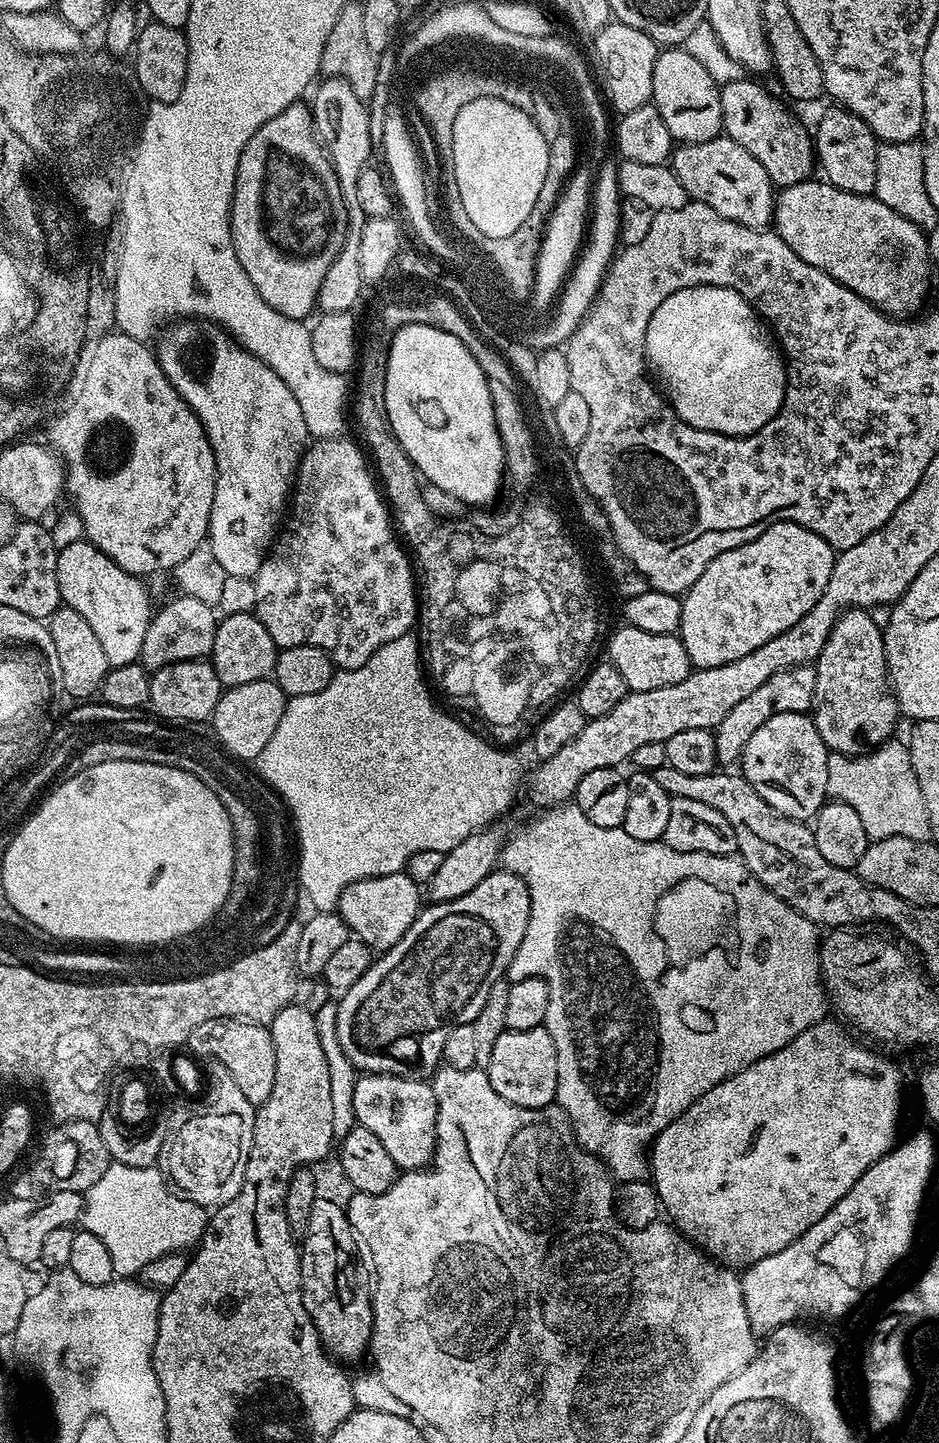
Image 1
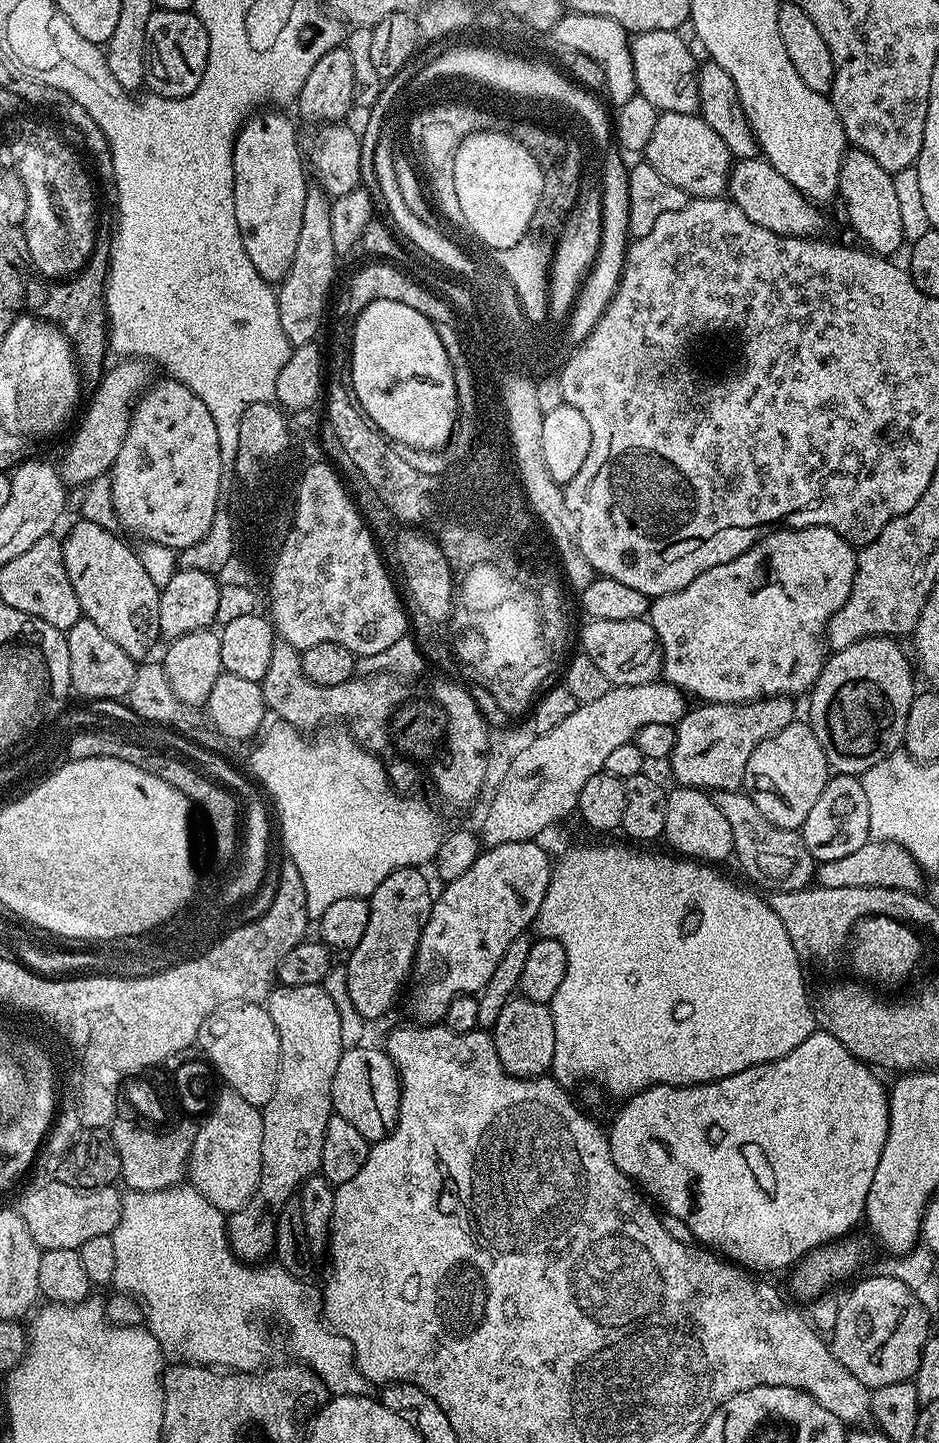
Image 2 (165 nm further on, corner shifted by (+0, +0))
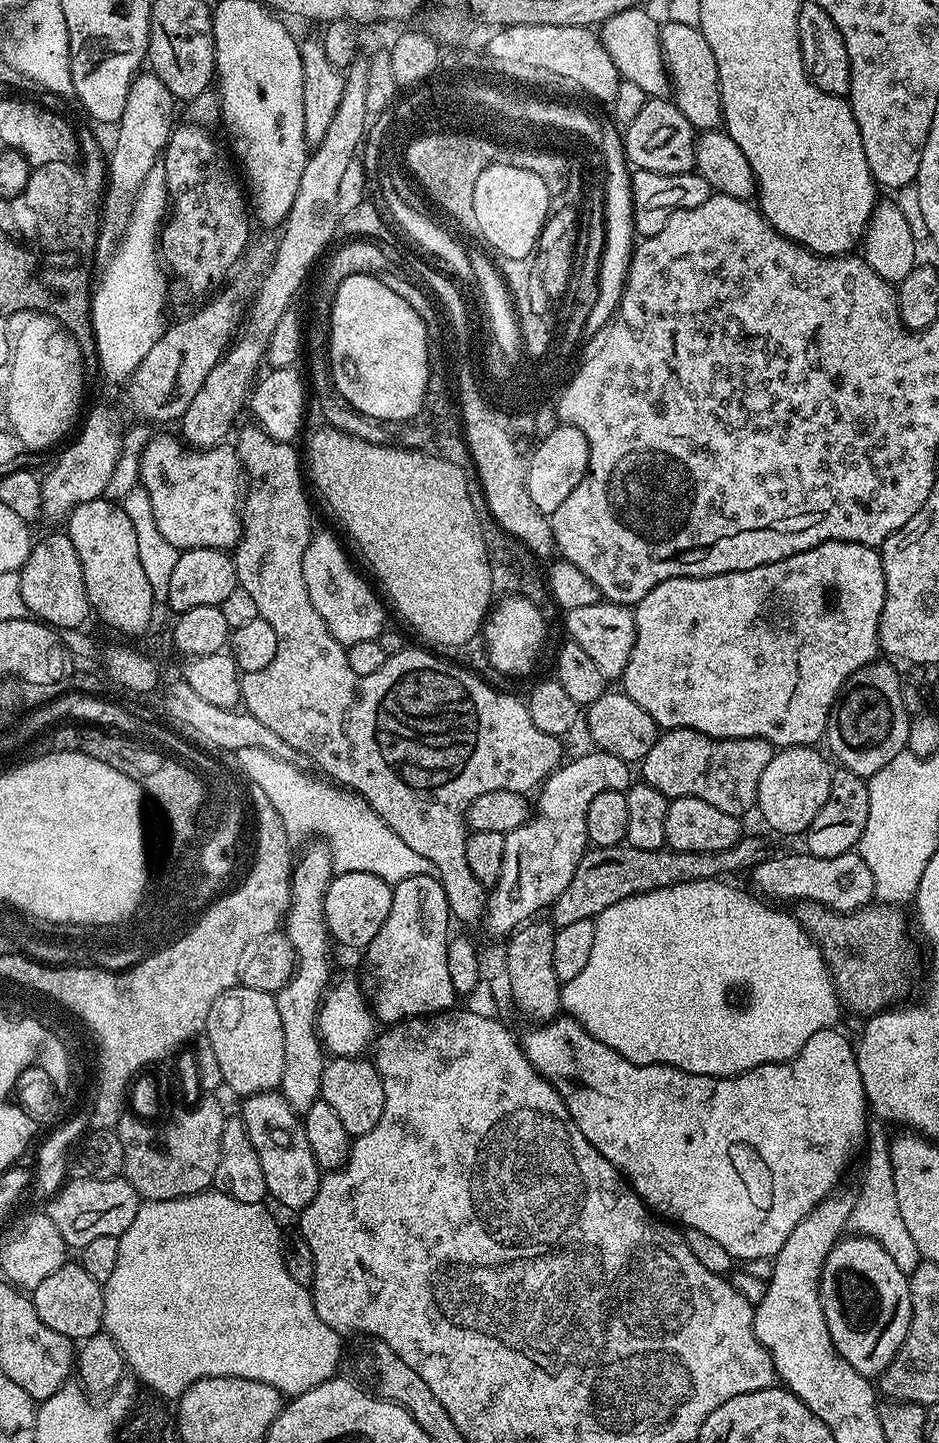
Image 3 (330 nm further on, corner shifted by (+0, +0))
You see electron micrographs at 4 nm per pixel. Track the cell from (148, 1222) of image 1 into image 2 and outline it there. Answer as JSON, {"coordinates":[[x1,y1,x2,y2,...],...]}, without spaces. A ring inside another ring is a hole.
{"coordinates":[[177,1186,166,1190,154,1190,153,1192,125,1191,120,1197,122,1210,118,1218,118,1226,112,1231,114,1242,114,1278,111,1287,118,1292,124,1292,127,1296,133,1296,144,1306,146,1313,146,1327,154,1334,154,1338,160,1343,160,1351,169,1361,182,1364,202,1364,211,1366,217,1370,231,1370,234,1372,255,1372,265,1367,264,1359,268,1356,268,1323,277,1320,288,1331,288,1348,293,1352,295,1359,305,1368,311,1368,314,1374,328,1387,332,1396,363,1396,369,1391,370,1385,367,1378,360,1372,356,1359,352,1353,350,1342,346,1342,344,1336,333,1332,326,1323,322,1311,322,1292,319,1287,312,1284,304,1284,303,1279,292,1276,287,1270,275,1262,248,1262,232,1253,228,1245,228,1226,225,1213,220,1212,208,1201,204,1195,191,1186]]}

